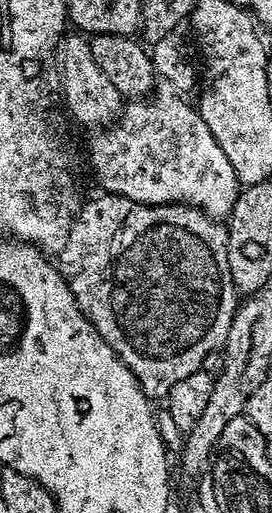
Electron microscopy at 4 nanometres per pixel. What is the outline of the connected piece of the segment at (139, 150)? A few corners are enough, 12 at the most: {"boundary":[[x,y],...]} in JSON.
{"boundary":[[175,89],[92,136],[104,194],[231,216],[241,188]]}

